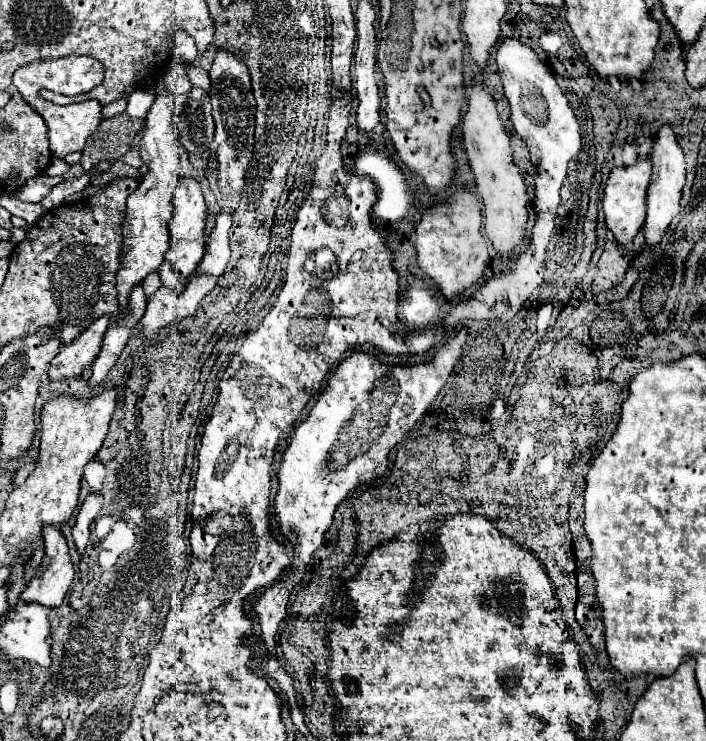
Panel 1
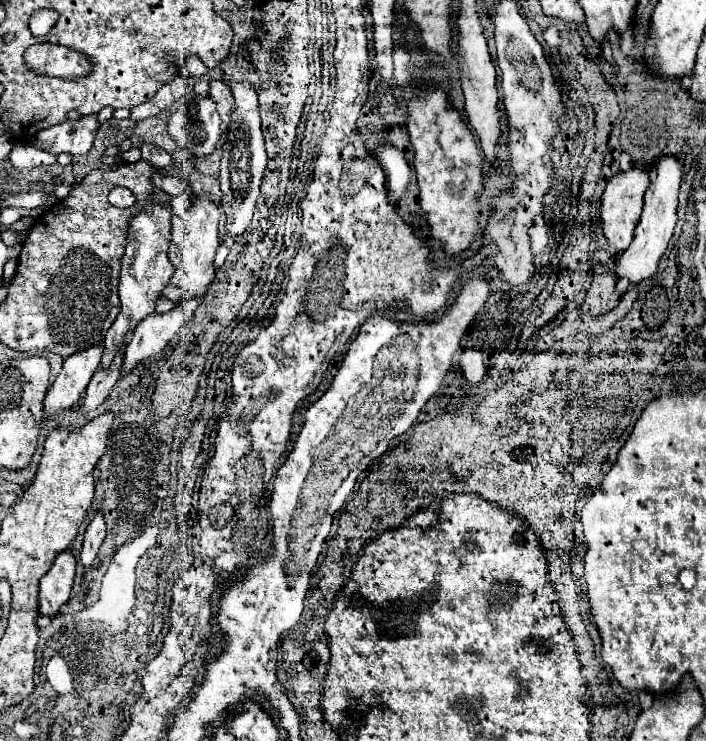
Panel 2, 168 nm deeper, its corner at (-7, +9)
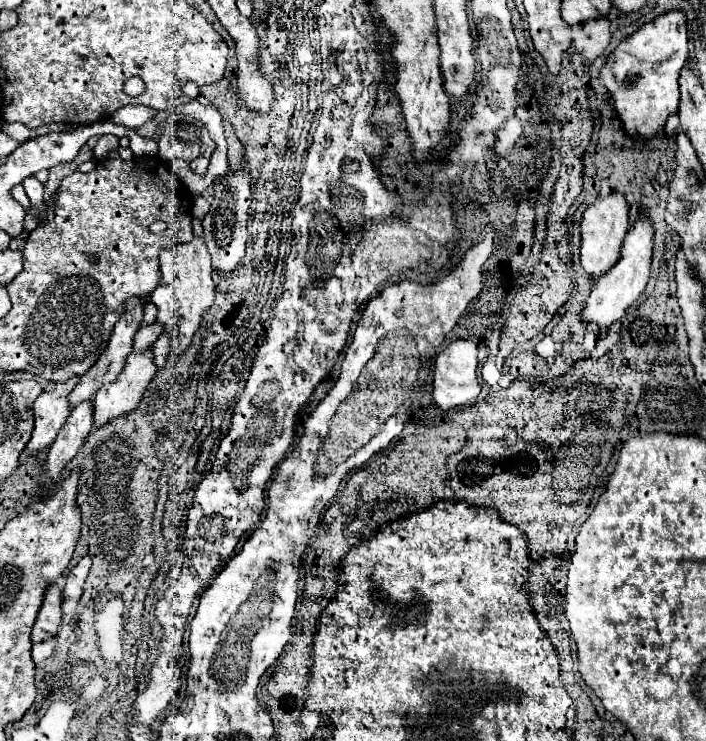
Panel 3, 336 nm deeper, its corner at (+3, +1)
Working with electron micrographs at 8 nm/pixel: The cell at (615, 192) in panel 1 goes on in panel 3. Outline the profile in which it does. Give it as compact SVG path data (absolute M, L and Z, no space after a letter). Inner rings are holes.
M610 193L606 197L598 197L582 215L582 245L580 245L580 263L584 271L598 279L620 259L620 245L628 231L628 213L630 205L622 193Z

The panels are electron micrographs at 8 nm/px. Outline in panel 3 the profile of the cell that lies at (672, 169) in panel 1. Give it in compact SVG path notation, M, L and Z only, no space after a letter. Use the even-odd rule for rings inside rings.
M638 215L634 227L626 233L622 251L620 251L620 261L610 269L610 273L604 273L594 287L592 293L586 301L586 307L582 311L582 321L586 323L596 323L600 329L610 327L614 321L618 321L626 309L644 293L648 277L650 277L650 261L652 261L652 247L654 247L654 227L652 221L646 215Z

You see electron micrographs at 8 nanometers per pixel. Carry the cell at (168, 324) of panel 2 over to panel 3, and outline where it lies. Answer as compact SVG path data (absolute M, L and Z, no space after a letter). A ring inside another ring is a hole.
M152 347L142 349L140 353L130 353L128 361L124 363L124 373L120 373L120 377L112 381L112 385L104 385L104 389L96 393L94 425L104 425L114 417L132 411L154 373L156 363Z

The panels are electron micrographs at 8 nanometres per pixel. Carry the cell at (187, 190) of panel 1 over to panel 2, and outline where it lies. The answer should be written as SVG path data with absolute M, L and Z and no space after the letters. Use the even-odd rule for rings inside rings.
M192 195L192 207L184 217L172 217L172 243L170 243L170 259L174 263L174 275L172 285L176 285L182 291L182 301L196 299L202 301L206 295L208 285L214 281L214 255L220 245L218 239L218 219L220 211L218 205L212 201L202 201L202 197Z

